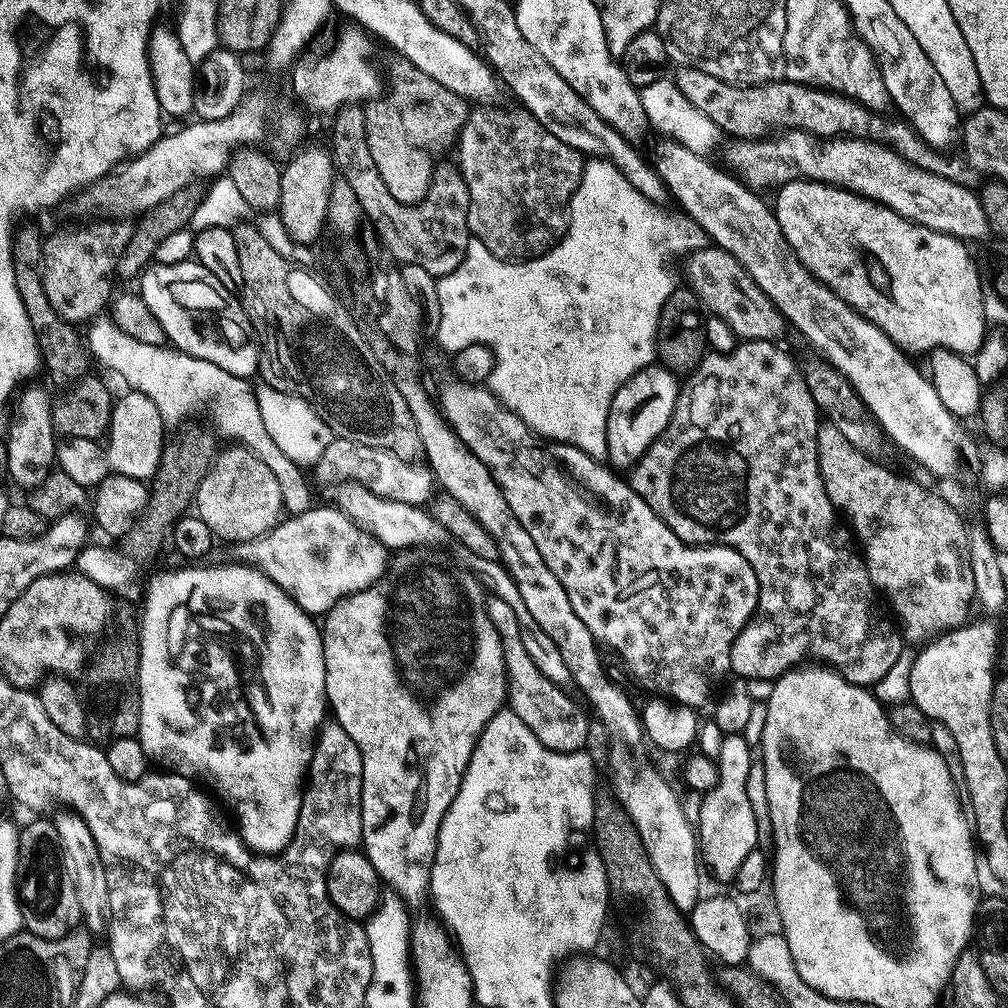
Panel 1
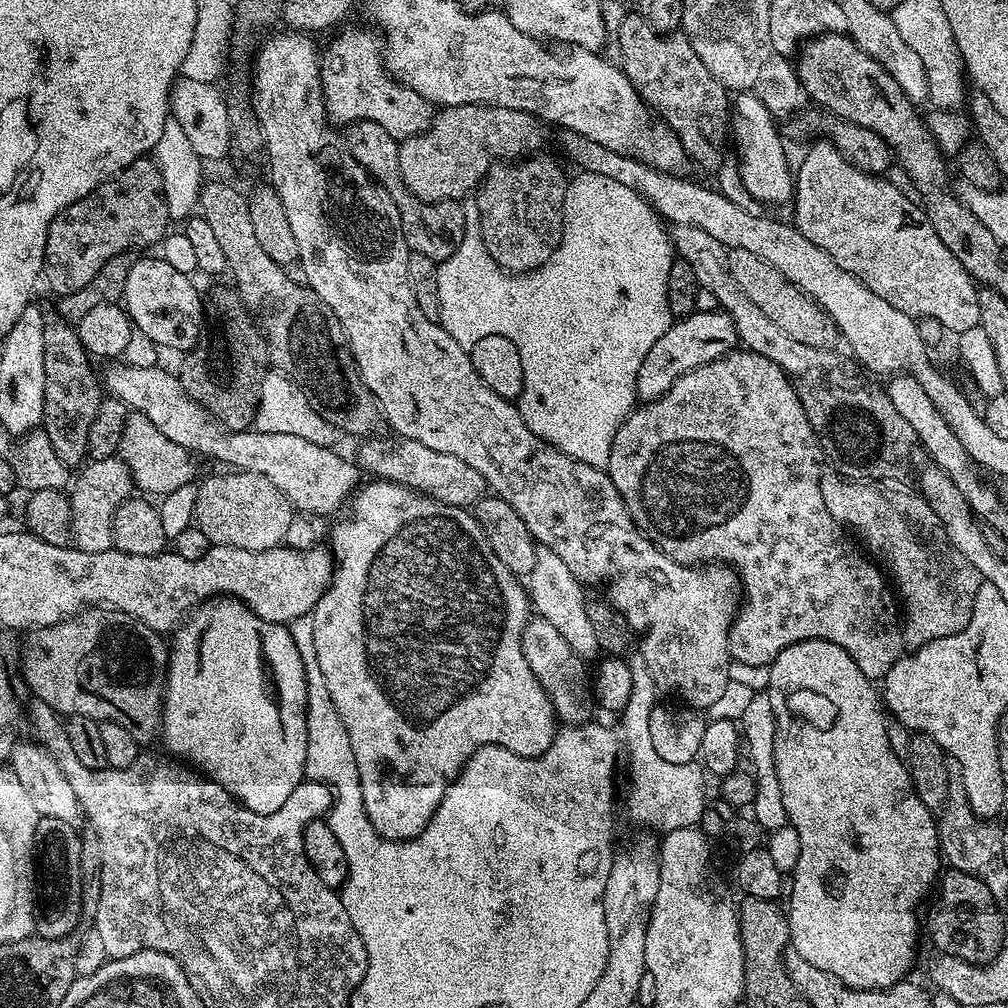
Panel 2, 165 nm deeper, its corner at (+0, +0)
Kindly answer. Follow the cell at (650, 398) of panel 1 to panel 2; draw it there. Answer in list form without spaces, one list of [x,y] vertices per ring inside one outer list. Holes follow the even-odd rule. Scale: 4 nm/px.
[[[693,310],[689,316],[679,317],[669,323],[668,329],[650,346],[650,352],[642,362],[636,375],[636,394],[641,401],[656,400],[679,376],[694,370],[703,364],[709,364],[737,347],[734,322],[723,310],[713,312],[697,312]]]

